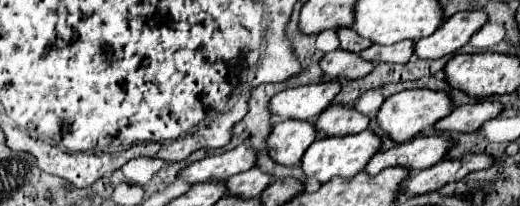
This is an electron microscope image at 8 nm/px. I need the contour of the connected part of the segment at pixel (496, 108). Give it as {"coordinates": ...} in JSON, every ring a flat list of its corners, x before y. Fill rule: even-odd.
{"coordinates":[[480,101,476,105,462,105,452,109,450,115,442,117,434,129,436,131,456,131,456,133,472,133,478,131,486,121,494,119,502,111,498,101]]}

